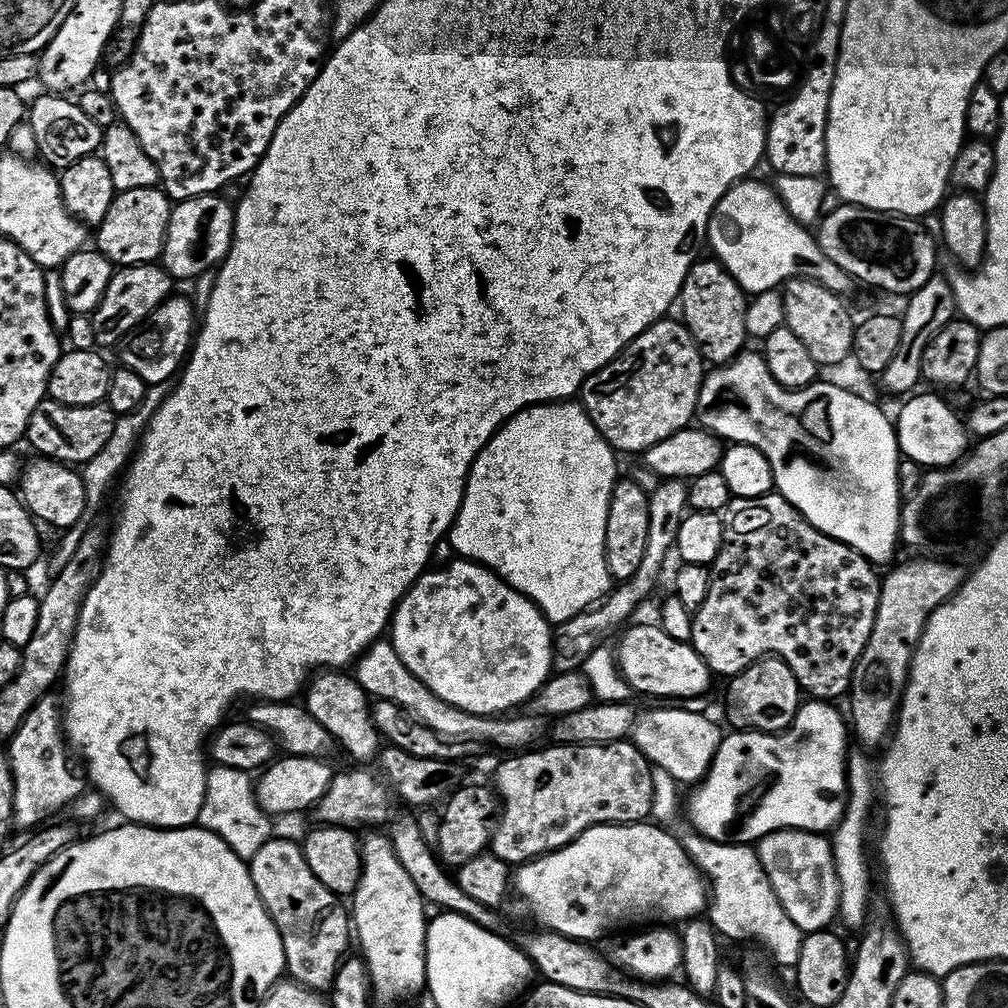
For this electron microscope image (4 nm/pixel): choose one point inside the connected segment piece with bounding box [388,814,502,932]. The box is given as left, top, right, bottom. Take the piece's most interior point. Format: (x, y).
(405, 836)

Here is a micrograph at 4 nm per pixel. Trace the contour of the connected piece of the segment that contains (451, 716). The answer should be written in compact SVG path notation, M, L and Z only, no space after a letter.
M391 639L375 640L366 651L360 653L354 664L355 668L355 680L364 688L369 697L376 700L389 700L402 708L407 715L447 740L476 741L487 745L494 744L502 748L512 748L508 750L520 750L531 745L528 743L536 734L537 719L527 714L499 717L475 716L456 706L442 702L442 698L435 696L426 685L418 682L418 678L414 678L414 674L410 674L410 670L406 670L406 666L402 666L402 658L398 658Z

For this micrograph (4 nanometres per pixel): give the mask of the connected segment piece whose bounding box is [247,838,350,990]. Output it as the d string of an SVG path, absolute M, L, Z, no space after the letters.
M273 838L266 841L247 861L248 872L252 875L254 890L258 890L258 898L266 906L278 934L282 938L282 950L284 951L284 967L287 975L298 984L313 990L328 990L333 985L336 971L348 951L348 934L350 938L350 912L342 905L341 897L330 891L318 878L314 878L314 870L304 857L304 849L299 843L292 840L279 840Z

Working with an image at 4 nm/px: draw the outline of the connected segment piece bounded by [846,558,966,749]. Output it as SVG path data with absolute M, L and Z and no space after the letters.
M938 558L912 559L916 560L904 563L883 577L887 591L889 588L898 594L888 595L884 590L880 592L874 630L870 630L870 638L852 671L852 686L846 693L846 701L852 707L851 731L855 739L857 736L868 748L879 749L893 731L900 711L900 699L908 687L908 671L912 656L916 653L916 642L930 613L948 600L966 579L966 570L956 565L959 563Z

